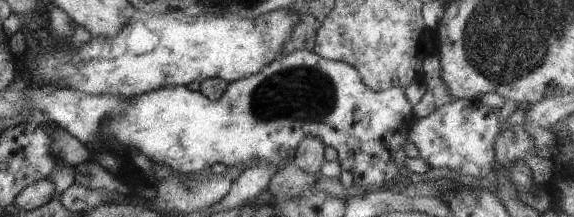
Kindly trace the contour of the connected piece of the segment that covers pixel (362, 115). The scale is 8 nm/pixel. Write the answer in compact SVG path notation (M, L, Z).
M298 50L277 57L251 76L228 83L216 101L209 101L199 91L192 92L181 85L161 87L130 97L123 111L103 116L105 122L101 119L100 132L102 141L133 147L148 161L166 166L178 175L202 172L214 163L240 168L273 164L280 168L290 164L302 138L311 135L338 153L337 160L342 170L349 171L353 184L360 186L366 194L378 190L384 182L406 182L404 178L408 171L403 166L406 156L401 147L407 140L410 115L411 105L401 87L371 90L347 63L322 59L311 51Z

